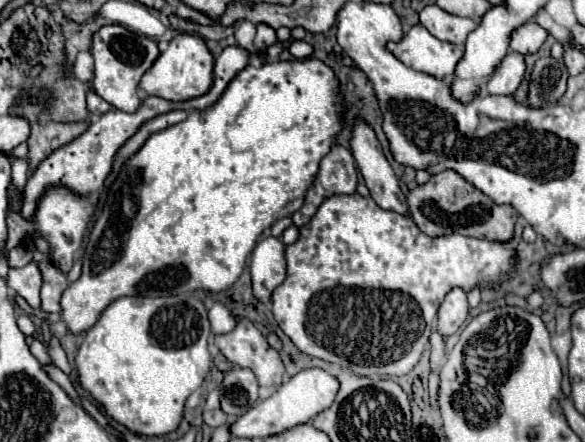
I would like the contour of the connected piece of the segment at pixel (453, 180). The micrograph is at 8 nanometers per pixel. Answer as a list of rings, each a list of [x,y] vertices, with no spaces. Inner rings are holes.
[[[452,169],[436,173],[430,177],[428,183],[416,187],[408,195],[410,217],[428,237],[442,237],[442,235],[464,235],[476,239],[490,239],[506,243],[514,235],[514,223],[518,219],[518,211],[510,205],[498,205],[488,195],[478,191],[472,183],[468,183],[462,175]]]

